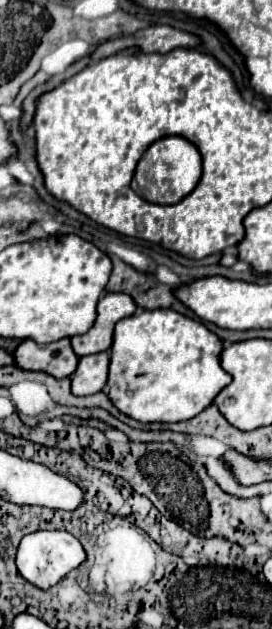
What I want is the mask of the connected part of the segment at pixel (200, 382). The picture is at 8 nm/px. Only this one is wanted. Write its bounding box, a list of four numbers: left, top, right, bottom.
[103,308,233,422]

